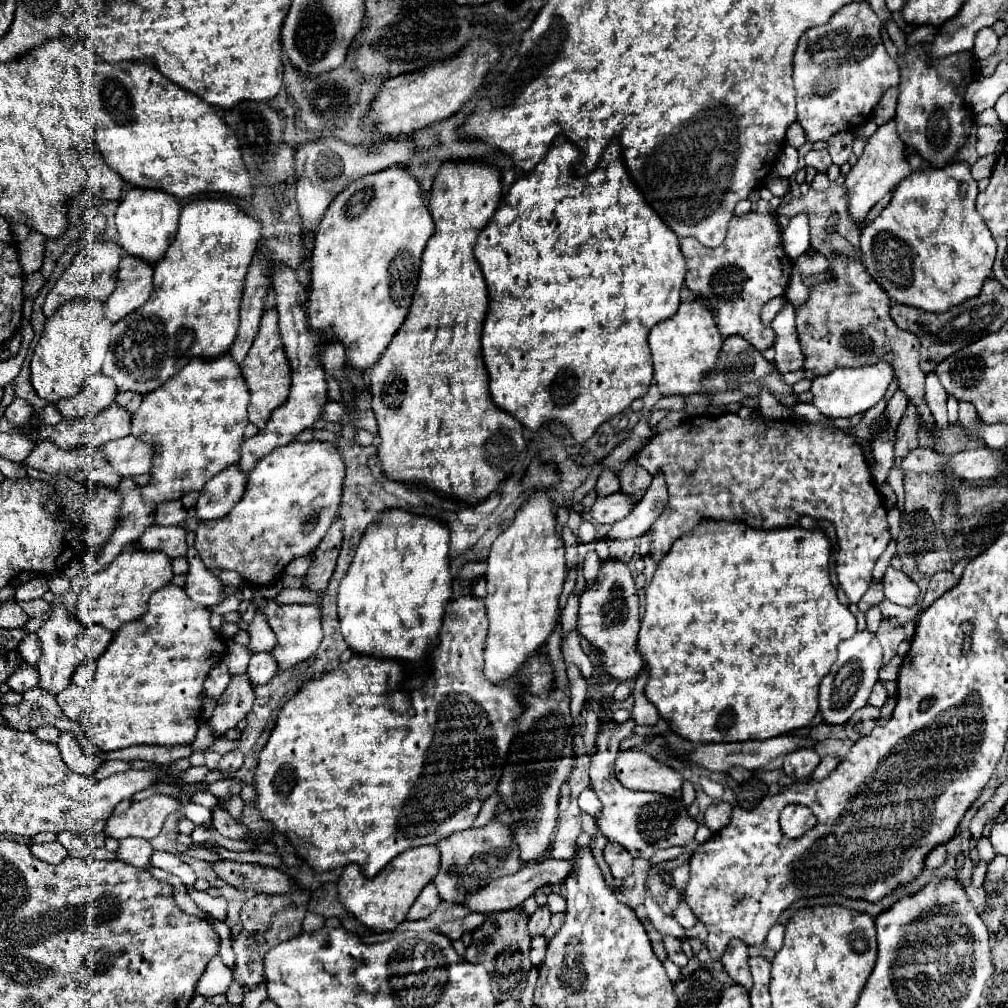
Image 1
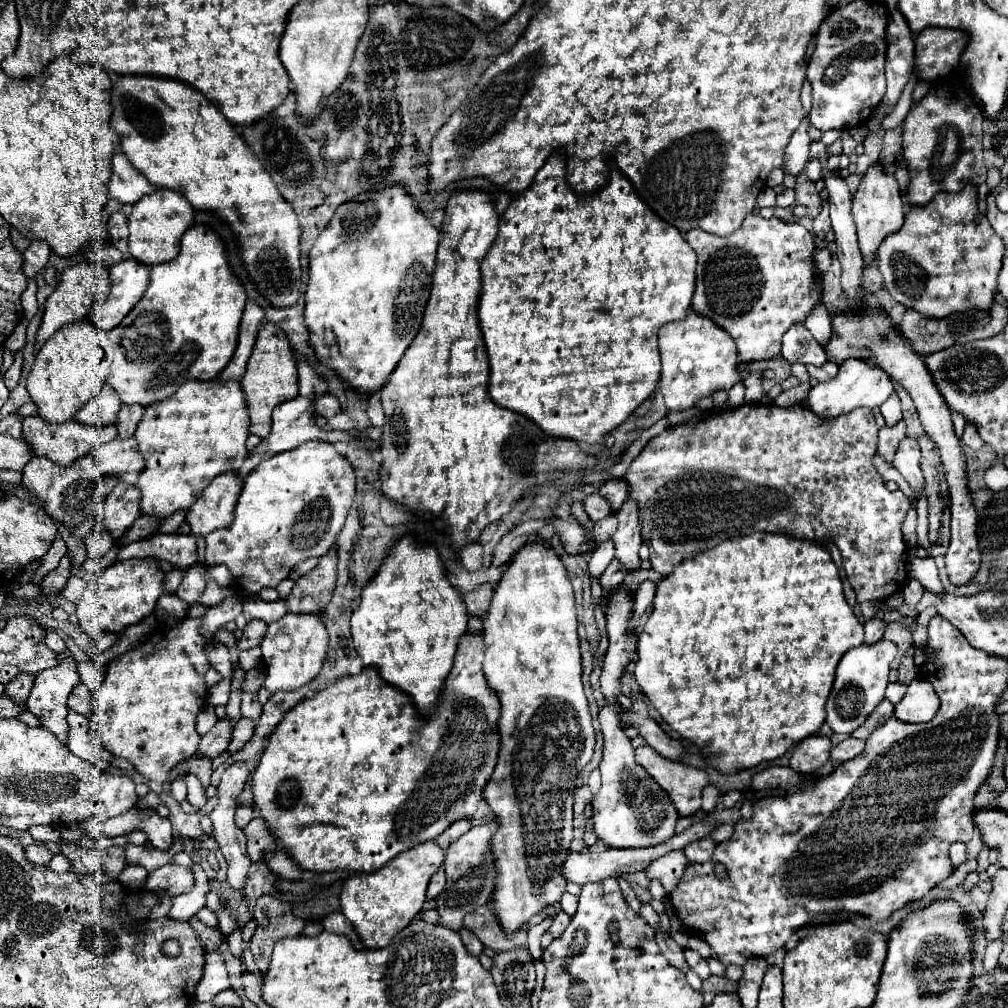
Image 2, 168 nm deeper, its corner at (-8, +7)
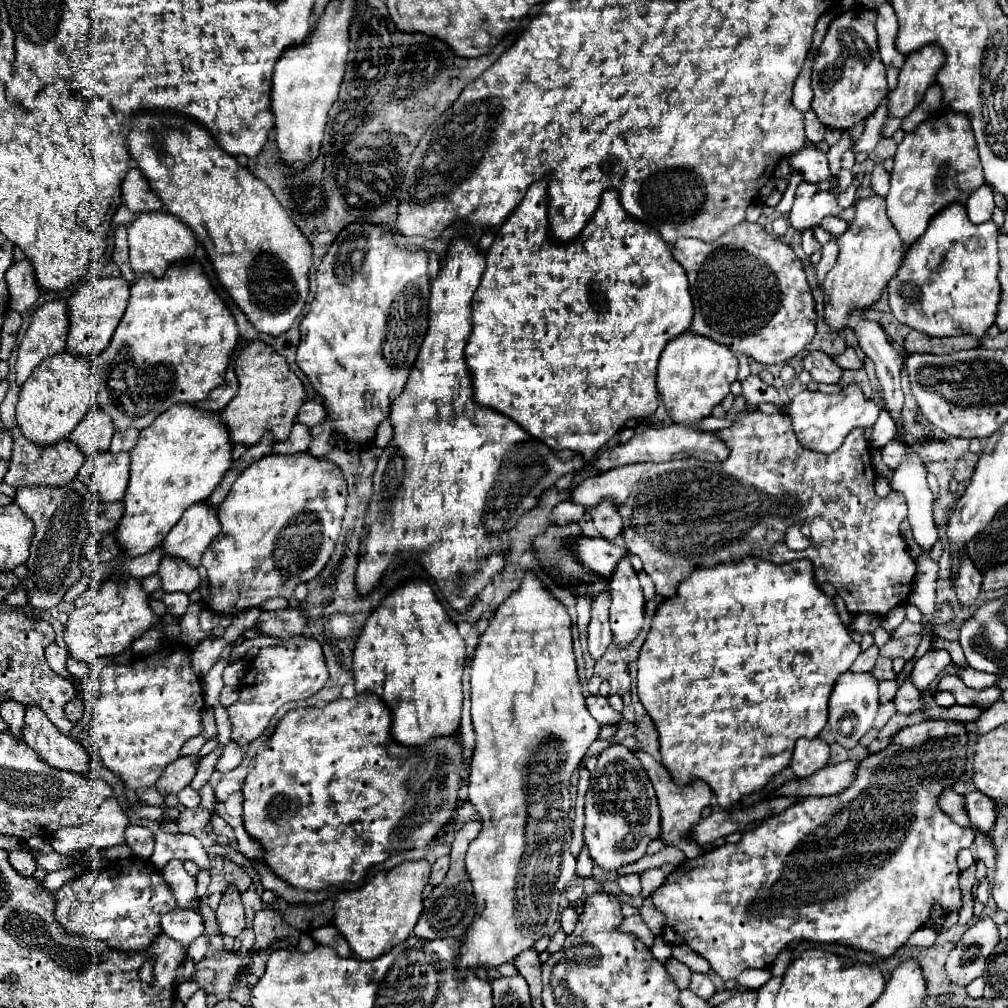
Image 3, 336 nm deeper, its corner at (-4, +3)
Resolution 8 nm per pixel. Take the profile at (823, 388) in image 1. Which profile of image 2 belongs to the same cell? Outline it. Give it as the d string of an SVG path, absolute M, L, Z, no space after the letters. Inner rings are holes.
M846 359L840 365L840 371L834 379L818 383L810 389L810 393L806 397L806 405L820 419L834 419L834 417L840 417L840 415L854 411L856 407L878 409L892 395L892 391L894 391L892 381L882 369L870 367L860 359Z

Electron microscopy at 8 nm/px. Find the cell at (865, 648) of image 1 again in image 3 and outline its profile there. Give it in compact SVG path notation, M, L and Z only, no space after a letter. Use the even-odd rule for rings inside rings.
M842 673L832 689L828 707L828 725L836 737L836 743L846 749L852 749L860 741L860 737L872 727L878 705L878 679L872 673Z

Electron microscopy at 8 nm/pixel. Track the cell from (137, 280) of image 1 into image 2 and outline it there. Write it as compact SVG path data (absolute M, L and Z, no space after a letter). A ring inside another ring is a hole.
M126 259L110 267L110 295L106 303L92 309L90 321L108 333L118 327L120 321L130 313L130 309L140 301L148 287L150 267L138 263L136 259Z

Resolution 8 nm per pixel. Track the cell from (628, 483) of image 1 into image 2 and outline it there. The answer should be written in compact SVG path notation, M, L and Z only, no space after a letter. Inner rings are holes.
M628 499L622 505L622 509L616 513L616 517L620 523L618 531L612 537L616 559L628 573L634 573L640 569L640 563L642 563L638 557L638 549L642 545L640 527L638 527L638 505L632 499Z

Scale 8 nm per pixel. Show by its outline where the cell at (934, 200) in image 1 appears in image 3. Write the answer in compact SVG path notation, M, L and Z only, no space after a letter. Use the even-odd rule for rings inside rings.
M952 203L938 211L930 219L926 233L906 249L896 277L886 285L894 317L934 337L966 333L982 337L994 323L1000 301L996 237L998 227L994 221L974 225L962 203Z

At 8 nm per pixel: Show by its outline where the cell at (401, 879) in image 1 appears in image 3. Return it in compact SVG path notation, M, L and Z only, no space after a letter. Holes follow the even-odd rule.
M426 859L420 861L404 861L392 867L374 883L364 885L356 891L346 891L336 897L334 903L334 925L346 937L350 949L358 959L370 961L388 953L394 945L406 941L412 933L420 911L422 911L422 891L428 883L430 863Z

